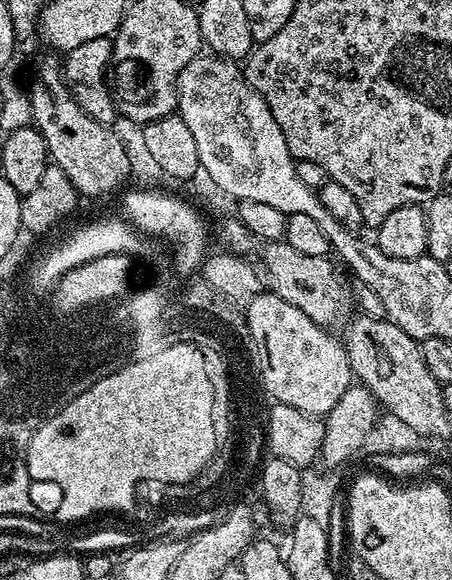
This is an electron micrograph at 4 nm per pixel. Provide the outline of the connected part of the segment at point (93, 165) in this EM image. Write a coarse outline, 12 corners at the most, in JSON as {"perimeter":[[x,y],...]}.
{"perimeter":[[55,55],[28,93],[51,163],[81,197],[119,193],[132,160],[117,129],[74,102]]}

